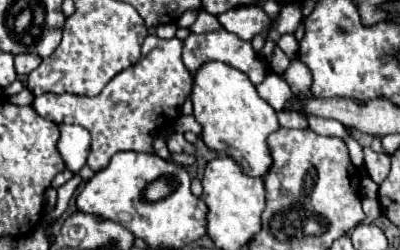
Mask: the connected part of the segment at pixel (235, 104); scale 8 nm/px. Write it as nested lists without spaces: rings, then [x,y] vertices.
[[[219,61],[203,63],[193,75],[191,101],[195,121],[203,127],[203,141],[209,149],[233,157],[245,175],[263,177],[269,171],[271,155],[265,139],[279,129],[279,121],[273,107],[259,97],[243,71]]]

